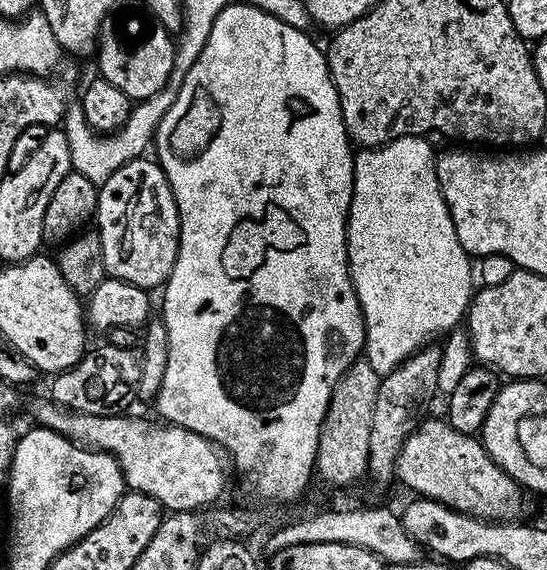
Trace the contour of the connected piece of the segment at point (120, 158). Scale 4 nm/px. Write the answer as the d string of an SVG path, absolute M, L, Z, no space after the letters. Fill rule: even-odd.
M168 85L162 87L151 99L144 99L136 102L132 106L125 124L125 132L127 131L127 139L111 139L115 137L100 137L96 132L92 131L87 125L87 118L83 116L82 106L68 106L61 120L62 126L65 128L69 138L69 153L71 154L71 166L76 172L83 174L96 185L101 185L106 179L113 174L121 165L125 165L129 161L140 158L144 154L143 151L148 150L149 144L152 142L155 130L159 128L159 123L165 117L165 113L171 107L171 102L175 100L176 88Z

